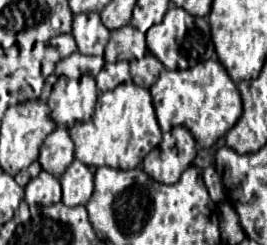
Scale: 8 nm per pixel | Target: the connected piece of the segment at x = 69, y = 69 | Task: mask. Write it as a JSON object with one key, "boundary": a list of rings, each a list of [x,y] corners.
{"boundary":[[[76,51],[70,57],[56,63],[56,75],[64,75],[68,79],[78,79],[82,75],[96,77],[102,65],[104,65],[102,57],[90,57],[90,55],[82,55]]]}

